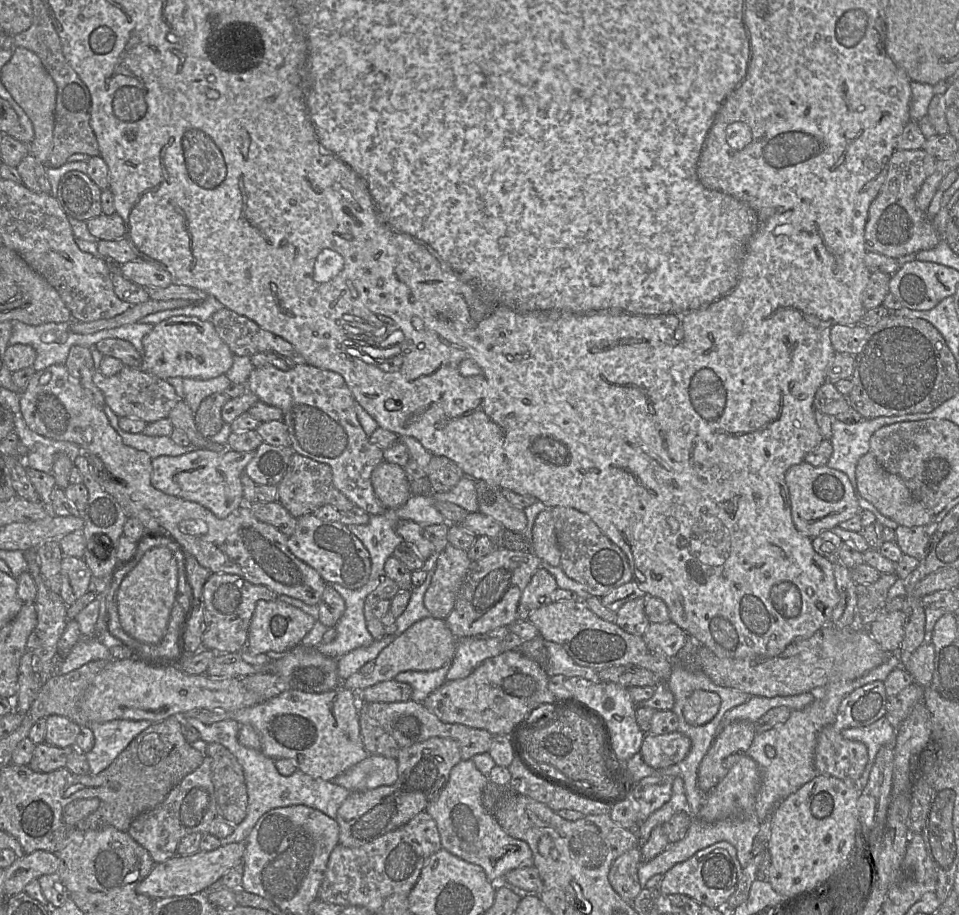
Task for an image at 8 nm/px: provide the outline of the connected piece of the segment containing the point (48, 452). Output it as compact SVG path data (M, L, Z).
M21 414L14 416L14 429L20 442L28 448L25 456L19 457L26 468L33 468L45 473L52 473L57 454L67 455L73 462L82 453L74 443L57 441L32 431L23 420Z

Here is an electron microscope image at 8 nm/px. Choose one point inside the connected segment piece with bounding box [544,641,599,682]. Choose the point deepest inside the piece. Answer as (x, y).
(560, 663)

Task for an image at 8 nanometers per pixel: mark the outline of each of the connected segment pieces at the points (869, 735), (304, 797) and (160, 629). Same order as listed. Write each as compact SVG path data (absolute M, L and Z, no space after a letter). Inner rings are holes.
M883 716L874 723L859 728L847 728L841 731L844 738L859 741L867 746L868 763L857 781L857 789L860 792L867 784L869 772L876 758L878 750L882 746L895 745L897 731L889 720Z
M182 719L194 727L200 739L208 743L219 743L235 756L244 773L248 794L247 814L244 820L235 826L234 831L222 840L222 843L245 843L251 830L266 812L279 807L305 805L320 810L322 813L336 819L337 811L351 791L331 780L312 777L297 769L288 776L284 776L275 767L272 758L265 756L261 750L241 745L238 740L240 724L235 720L222 720L206 725L198 719Z
M166 547L148 550L123 579L118 589L117 609L123 630L139 642L159 643L168 628L177 586L177 564L171 552Z

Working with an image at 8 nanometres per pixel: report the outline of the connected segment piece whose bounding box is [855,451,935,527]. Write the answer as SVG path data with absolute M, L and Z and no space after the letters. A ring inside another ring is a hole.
M869 451L860 457L856 464L856 482L862 498L870 502L882 515L898 525L914 527L931 523L933 514L914 498L900 477L886 471Z

